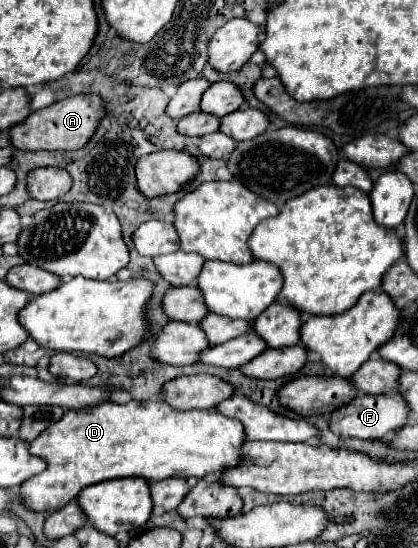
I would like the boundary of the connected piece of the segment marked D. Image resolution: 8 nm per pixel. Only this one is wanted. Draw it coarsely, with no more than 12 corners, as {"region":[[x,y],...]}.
{"region":[[167,402],[69,410],[29,444],[25,506],[91,484],[203,478],[241,462],[243,424]]}

